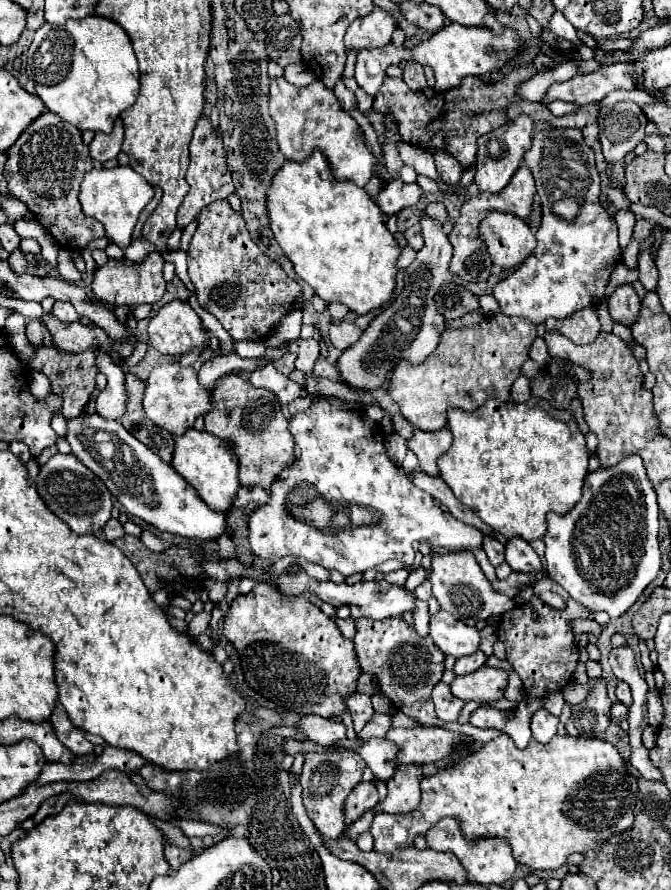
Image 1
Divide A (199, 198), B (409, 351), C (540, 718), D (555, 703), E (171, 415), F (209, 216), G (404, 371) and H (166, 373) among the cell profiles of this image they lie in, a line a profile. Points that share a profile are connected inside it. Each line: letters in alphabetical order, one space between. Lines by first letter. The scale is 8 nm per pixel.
A
B
C
D
E H
F
G

